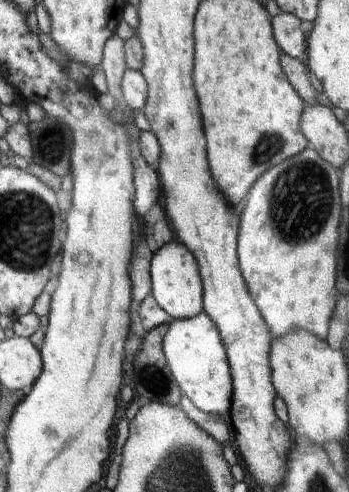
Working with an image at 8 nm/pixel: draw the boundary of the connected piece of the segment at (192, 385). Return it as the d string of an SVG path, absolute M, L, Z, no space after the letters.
M204 311L197 317L173 319L164 337L164 356L176 384L197 409L225 417L232 409L232 372L215 322Z

